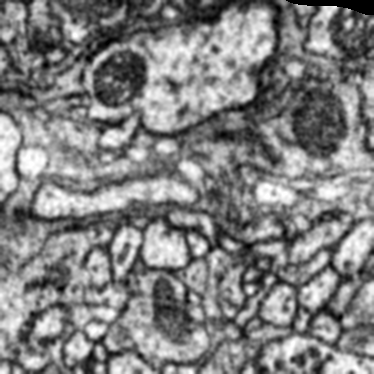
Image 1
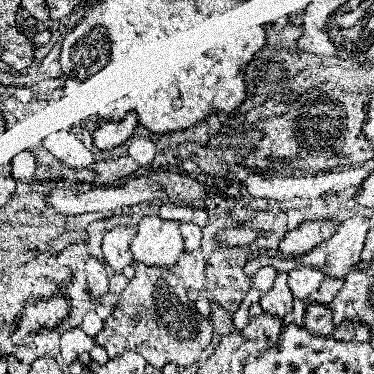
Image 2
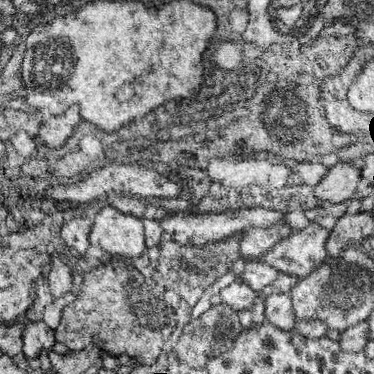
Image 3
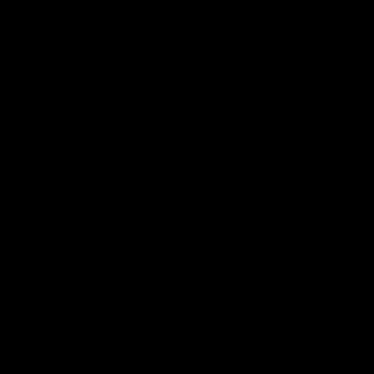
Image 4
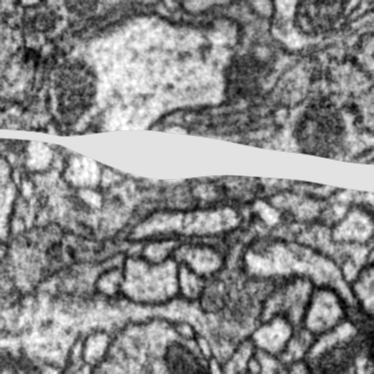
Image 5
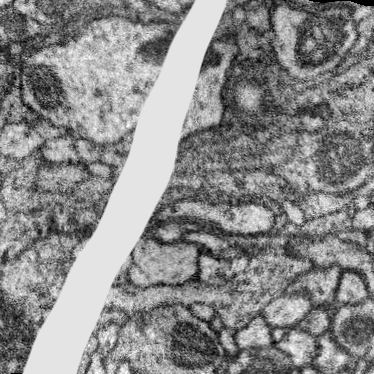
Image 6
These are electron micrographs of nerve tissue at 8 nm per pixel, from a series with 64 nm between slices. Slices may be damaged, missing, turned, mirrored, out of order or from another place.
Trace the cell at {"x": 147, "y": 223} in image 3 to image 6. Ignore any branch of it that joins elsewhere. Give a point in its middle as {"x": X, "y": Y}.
{"x": 215, "y": 273}

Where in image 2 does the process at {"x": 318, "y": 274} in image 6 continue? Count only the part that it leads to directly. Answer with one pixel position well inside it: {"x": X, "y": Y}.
{"x": 299, "y": 241}

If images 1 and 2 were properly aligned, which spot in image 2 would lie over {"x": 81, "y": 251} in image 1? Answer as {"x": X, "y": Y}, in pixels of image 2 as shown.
{"x": 80, "y": 247}

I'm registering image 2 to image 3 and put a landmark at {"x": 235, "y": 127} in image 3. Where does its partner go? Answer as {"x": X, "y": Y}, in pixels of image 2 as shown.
{"x": 271, "y": 147}

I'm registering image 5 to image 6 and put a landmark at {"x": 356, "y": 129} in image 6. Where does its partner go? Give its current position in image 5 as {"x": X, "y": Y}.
{"x": 339, "y": 107}

